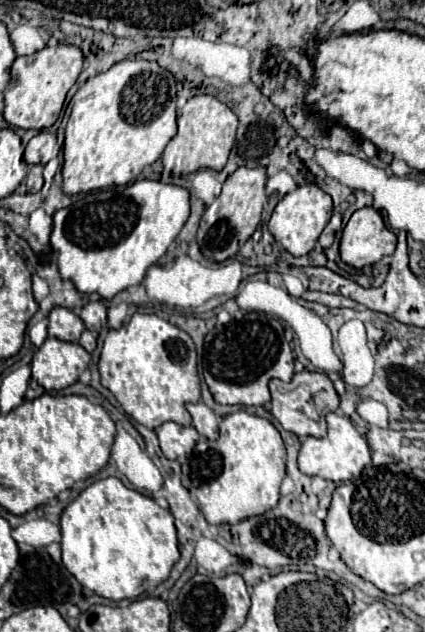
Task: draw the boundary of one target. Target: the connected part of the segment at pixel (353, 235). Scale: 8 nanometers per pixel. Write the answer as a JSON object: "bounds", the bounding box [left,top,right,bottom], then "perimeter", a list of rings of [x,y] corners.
{"bounds":[341,208,397,268],"perimeter":[[[373,208],[353,212],[341,236],[341,260],[353,268],[363,268],[379,262],[383,256],[393,254],[397,236],[385,226],[381,214]]]}

